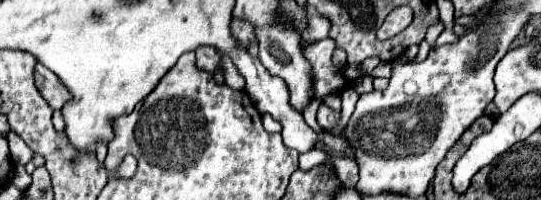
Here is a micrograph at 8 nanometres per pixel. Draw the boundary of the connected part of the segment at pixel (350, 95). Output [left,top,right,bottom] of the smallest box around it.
[329,89,359,135]

